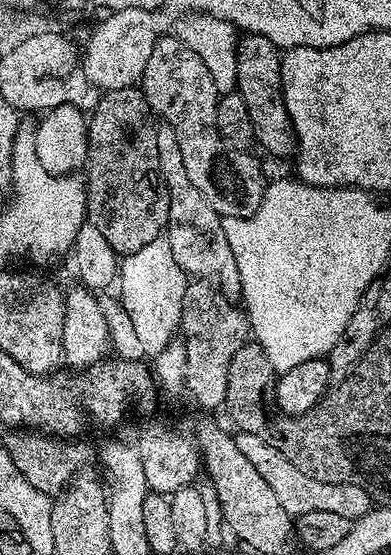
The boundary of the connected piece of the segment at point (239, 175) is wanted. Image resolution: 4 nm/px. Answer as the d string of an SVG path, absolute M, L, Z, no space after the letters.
M161 35L151 50L151 58L147 58L147 66L141 75L139 87L145 93L154 117L162 124L169 124L171 130L175 130L175 138L179 138L179 150L183 150L183 166L187 166L187 174L195 190L199 190L199 194L207 198L211 210L215 210L222 218L253 216L263 202L267 177L260 162L253 157L252 151L240 152L239 149L232 148L219 134L215 122L219 93L215 90L215 82L211 82L211 73L207 71L207 66L203 66L199 59L199 54L195 54L191 46L184 44L180 35Z

